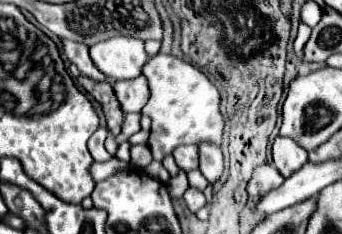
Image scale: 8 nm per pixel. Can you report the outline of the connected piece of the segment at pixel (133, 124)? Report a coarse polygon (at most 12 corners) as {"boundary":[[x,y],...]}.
{"boundary":[[127,113],[123,131],[123,139],[129,139],[139,127],[139,113]]}

